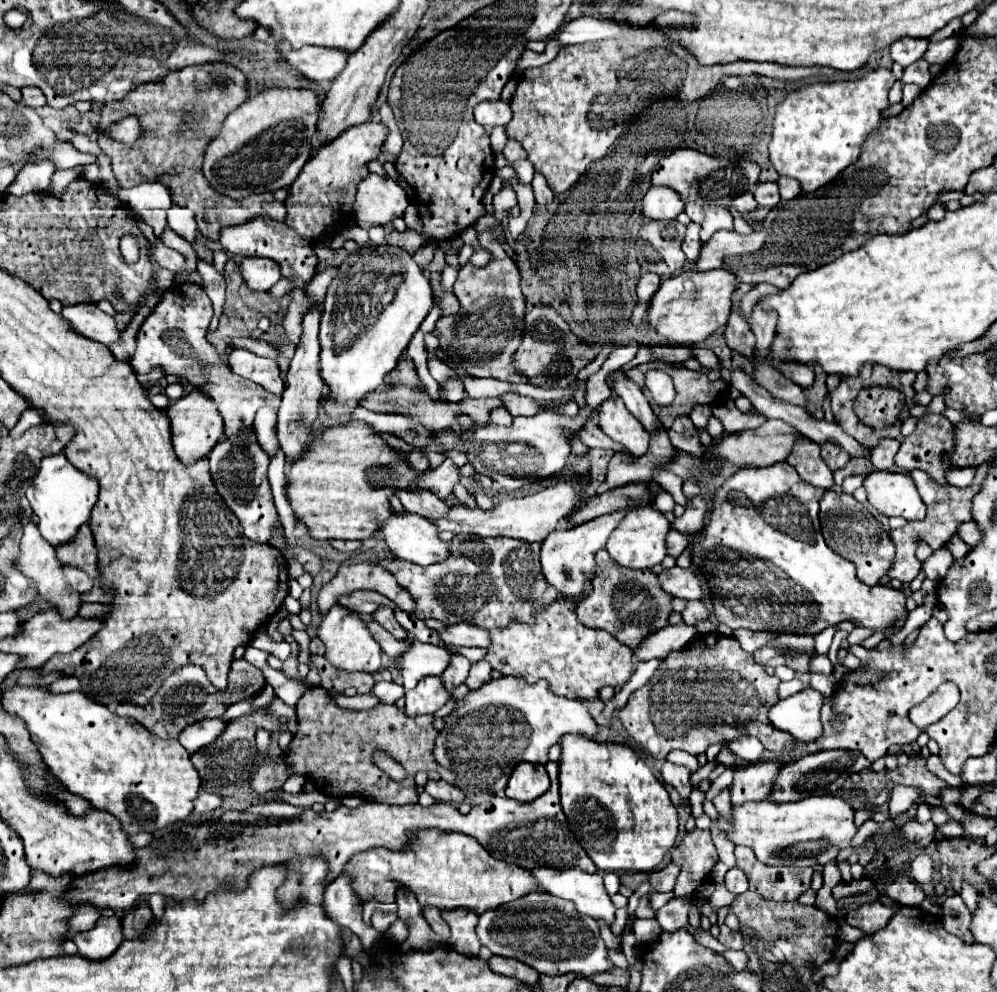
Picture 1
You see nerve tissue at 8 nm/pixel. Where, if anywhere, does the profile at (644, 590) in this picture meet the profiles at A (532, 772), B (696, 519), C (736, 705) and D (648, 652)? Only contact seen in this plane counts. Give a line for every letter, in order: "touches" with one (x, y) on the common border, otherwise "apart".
A: apart
B: apart
C: apart
D: touches (649, 636)

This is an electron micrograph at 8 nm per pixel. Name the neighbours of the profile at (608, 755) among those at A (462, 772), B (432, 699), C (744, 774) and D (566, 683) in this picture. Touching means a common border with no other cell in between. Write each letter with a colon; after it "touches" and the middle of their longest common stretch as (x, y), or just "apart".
A: touches (577, 735)
B: apart
C: apart
D: apart

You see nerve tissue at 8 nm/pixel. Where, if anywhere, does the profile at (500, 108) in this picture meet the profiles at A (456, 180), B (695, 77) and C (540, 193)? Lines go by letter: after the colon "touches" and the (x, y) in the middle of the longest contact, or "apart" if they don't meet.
A: touches (474, 115)
B: touches (511, 113)
C: apart

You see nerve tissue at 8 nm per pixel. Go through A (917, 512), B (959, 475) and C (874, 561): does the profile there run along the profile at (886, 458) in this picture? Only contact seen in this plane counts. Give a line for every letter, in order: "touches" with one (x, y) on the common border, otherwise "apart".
A: touches (885, 470)
B: apart
C: apart

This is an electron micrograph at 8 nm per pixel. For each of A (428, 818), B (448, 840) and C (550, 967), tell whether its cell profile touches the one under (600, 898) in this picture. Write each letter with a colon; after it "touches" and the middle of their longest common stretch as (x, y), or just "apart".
A: touches (565, 868)
B: touches (537, 880)
C: touches (573, 904)

